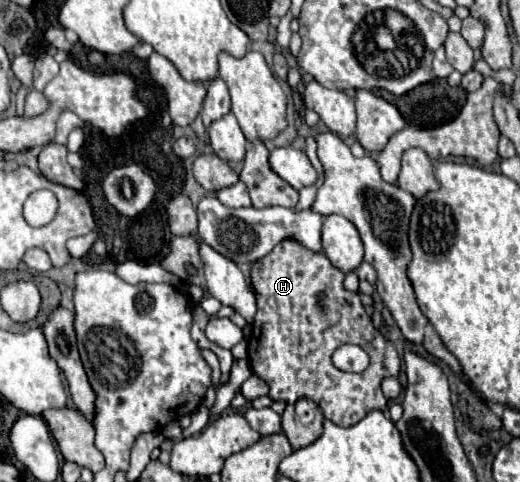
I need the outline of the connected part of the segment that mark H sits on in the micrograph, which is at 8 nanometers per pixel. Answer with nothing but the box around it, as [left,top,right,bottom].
[249,240,401,426]

